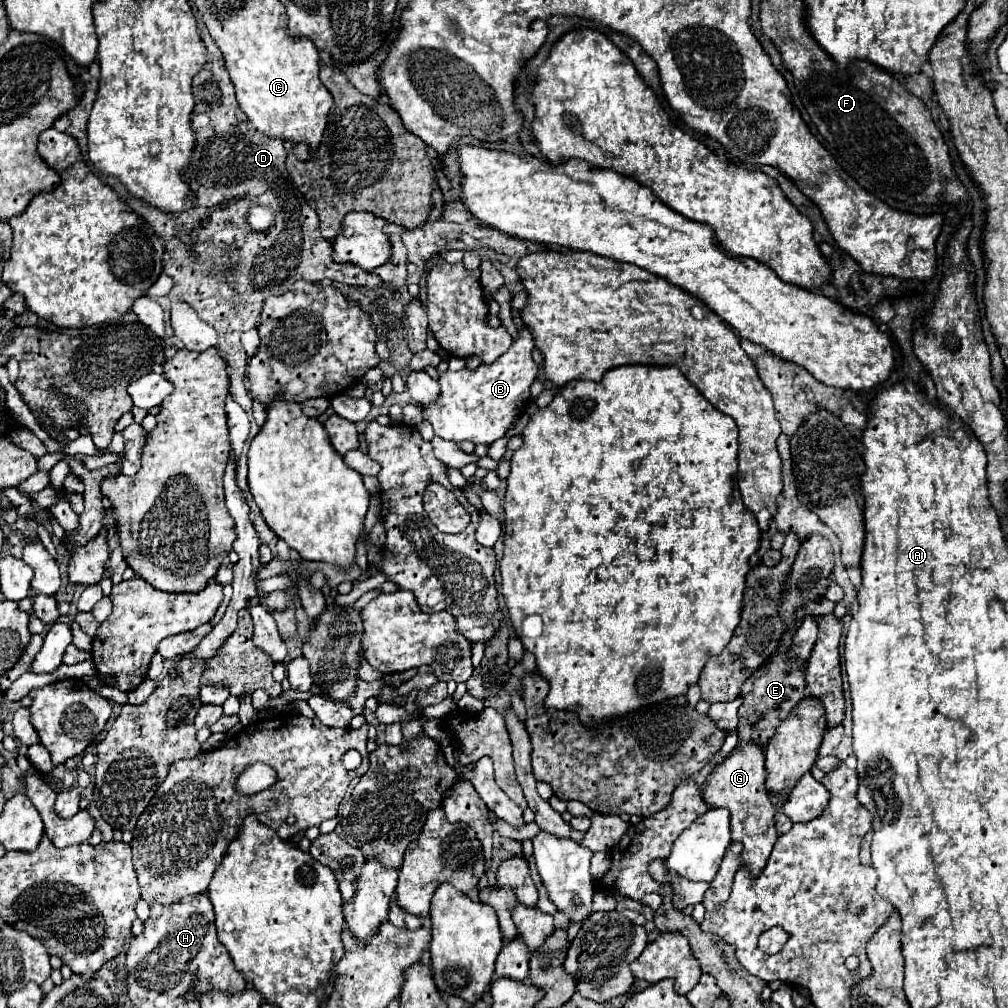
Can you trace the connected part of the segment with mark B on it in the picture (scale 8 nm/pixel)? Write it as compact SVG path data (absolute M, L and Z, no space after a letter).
M522 328L520 338L512 344L512 348L500 356L494 364L480 364L478 370L460 370L460 372L444 372L438 380L440 396L430 406L422 406L422 416L428 420L436 432L436 436L454 442L474 442L490 446L494 440L502 438L514 418L524 410L530 400L530 384L538 376L538 366L532 360L534 338Z

